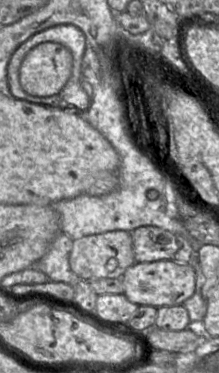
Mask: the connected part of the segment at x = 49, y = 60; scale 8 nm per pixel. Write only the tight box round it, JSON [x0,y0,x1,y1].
[19,42,73,97]

